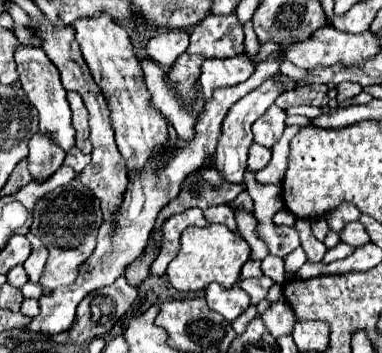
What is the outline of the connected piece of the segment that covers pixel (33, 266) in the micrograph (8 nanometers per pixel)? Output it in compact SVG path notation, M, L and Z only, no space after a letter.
M32 239L30 243L32 243L32 253L30 253L30 257L26 259L24 269L26 269L26 273L28 273L30 283L38 283L38 279L40 279L40 275L42 275L42 271L44 271L44 263L46 263L48 251L46 251L46 247L42 247L42 243L36 241L36 239Z

